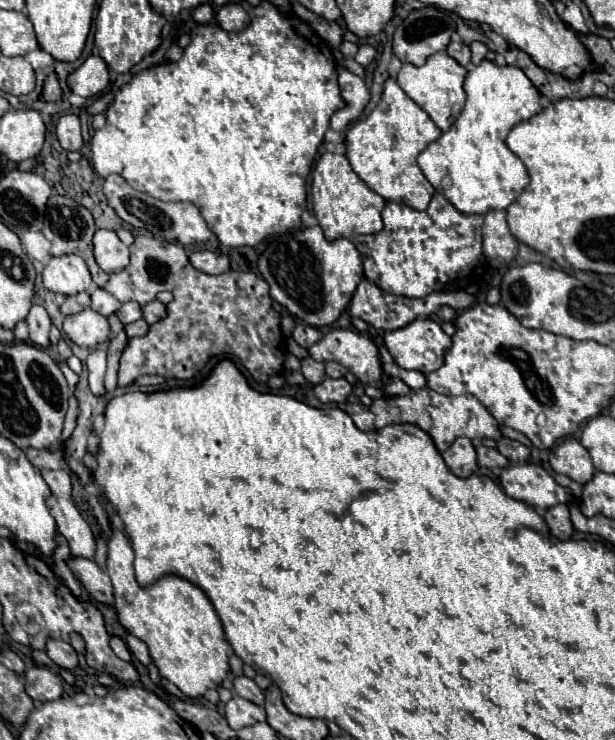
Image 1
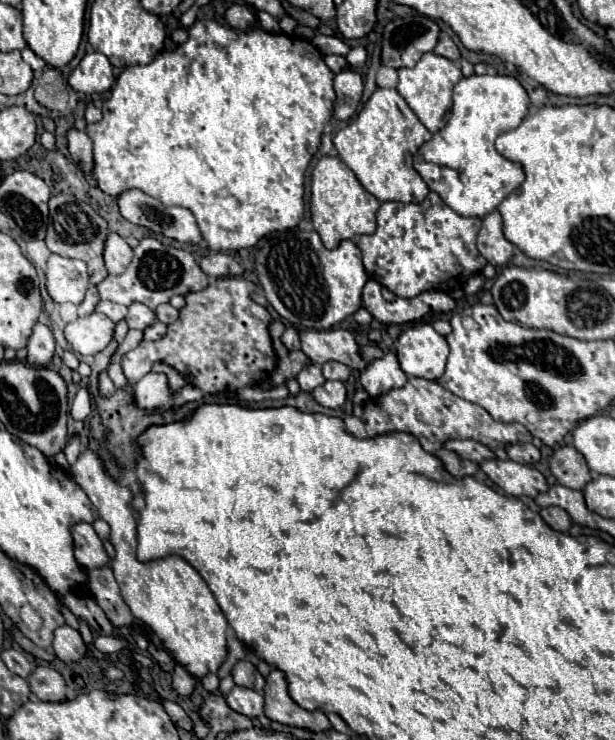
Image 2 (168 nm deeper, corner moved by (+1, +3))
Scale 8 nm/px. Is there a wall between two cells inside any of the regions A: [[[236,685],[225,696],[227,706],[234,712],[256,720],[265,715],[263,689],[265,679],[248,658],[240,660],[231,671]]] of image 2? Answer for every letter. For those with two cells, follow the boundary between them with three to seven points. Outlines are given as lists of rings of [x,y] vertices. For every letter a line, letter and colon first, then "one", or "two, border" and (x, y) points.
A: two, border (236, 685), (249, 687), (262, 693)

